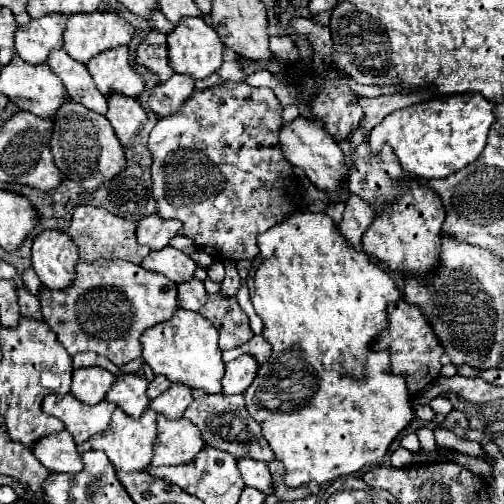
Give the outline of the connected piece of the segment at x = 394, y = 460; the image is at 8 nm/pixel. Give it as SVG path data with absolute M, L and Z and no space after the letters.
M396 448L392 454L390 454L390 464L394 468L406 468L410 466L414 460L412 460L412 452L404 450L404 448Z

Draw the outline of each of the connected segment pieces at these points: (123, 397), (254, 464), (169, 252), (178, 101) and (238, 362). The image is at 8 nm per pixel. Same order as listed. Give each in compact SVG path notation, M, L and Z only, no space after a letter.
M120 374L116 376L112 388L108 390L106 400L122 408L128 416L138 418L144 412L144 408L150 404L146 396L146 388L148 388L148 380L144 376Z
M244 458L244 460L238 460L238 468L240 468L242 480L244 480L246 486L254 486L264 494L272 494L270 472L268 472L268 466L264 462Z
M166 246L162 250L152 250L140 264L144 270L148 272L158 272L166 278L170 278L172 282L184 282L190 280L194 276L196 264L190 256L186 256L184 252Z
M174 74L168 82L152 88L150 98L148 98L148 106L156 114L156 118L172 116L172 114L176 114L176 110L182 108L182 104L190 98L192 92L194 92L192 78L182 76L182 74Z
M244 354L244 356L228 362L226 374L222 378L222 394L232 396L232 394L246 392L246 388L256 378L256 370L258 370L258 364L250 354Z

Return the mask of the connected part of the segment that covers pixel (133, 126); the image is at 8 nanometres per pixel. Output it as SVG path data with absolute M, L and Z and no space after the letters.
M108 96L108 112L106 118L114 126L114 132L120 144L126 148L132 144L136 132L146 122L146 112L142 110L140 102L130 96Z

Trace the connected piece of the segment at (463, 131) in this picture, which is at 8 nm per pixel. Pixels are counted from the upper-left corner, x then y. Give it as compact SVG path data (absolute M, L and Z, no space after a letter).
M464 92L464 96L434 96L428 102L390 112L372 128L368 144L372 152L380 152L380 144L388 142L398 160L404 160L404 170L408 176L420 176L426 180L446 178L482 154L494 120L496 116L492 102L478 92Z

